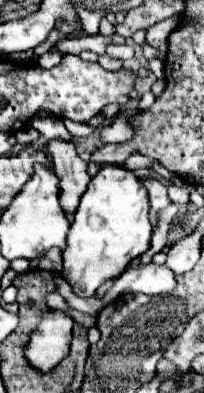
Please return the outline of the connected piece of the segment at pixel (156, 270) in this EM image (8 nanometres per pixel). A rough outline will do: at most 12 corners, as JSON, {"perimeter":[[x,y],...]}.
{"perimeter":[[143,264],[115,280],[105,305],[126,293],[159,296],[175,290],[167,264]]}

